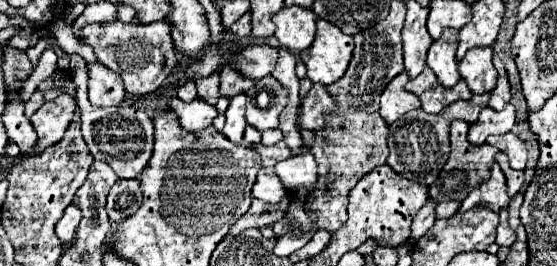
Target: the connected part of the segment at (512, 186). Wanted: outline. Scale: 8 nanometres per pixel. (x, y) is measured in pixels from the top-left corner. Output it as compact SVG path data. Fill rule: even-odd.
M497 153L497 155L495 155L495 161L499 163L501 171L505 173L505 177L507 177L507 187L509 187L509 197L513 197L513 195L519 193L521 187L523 187L523 171L511 169L511 167L509 167L509 161L505 159L505 153Z

